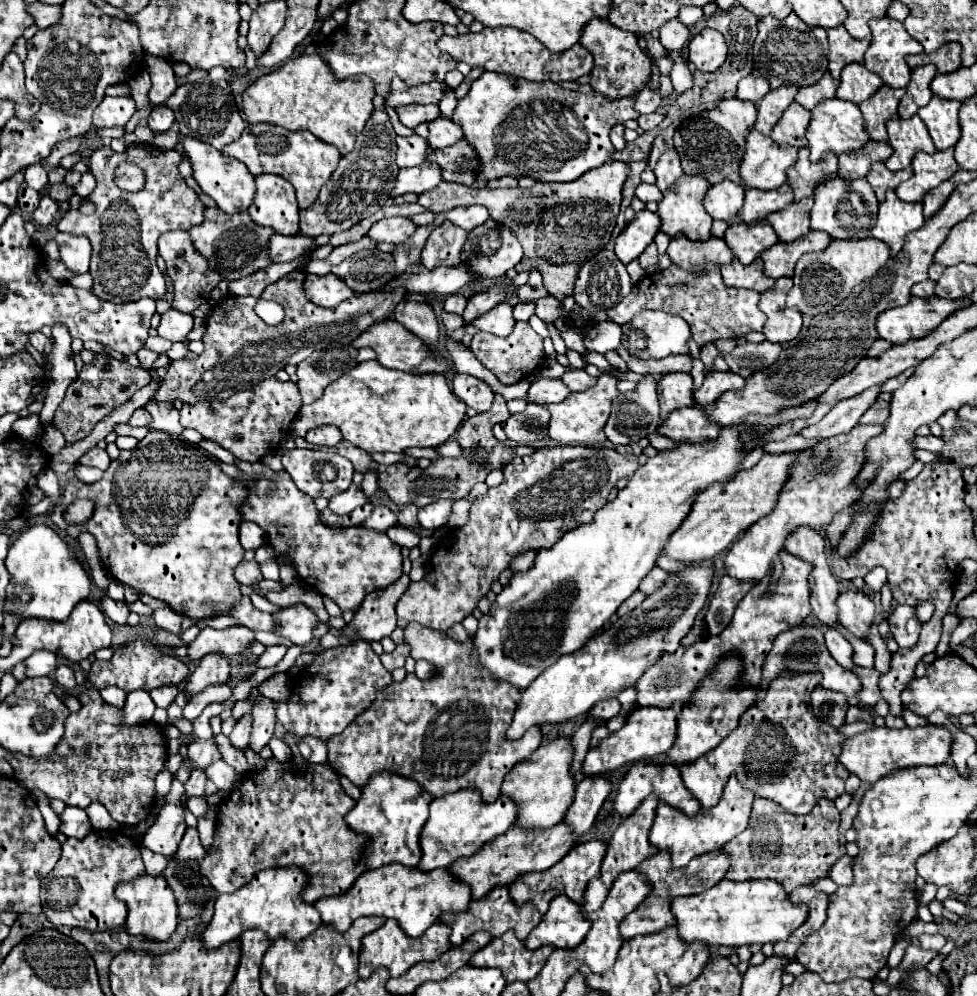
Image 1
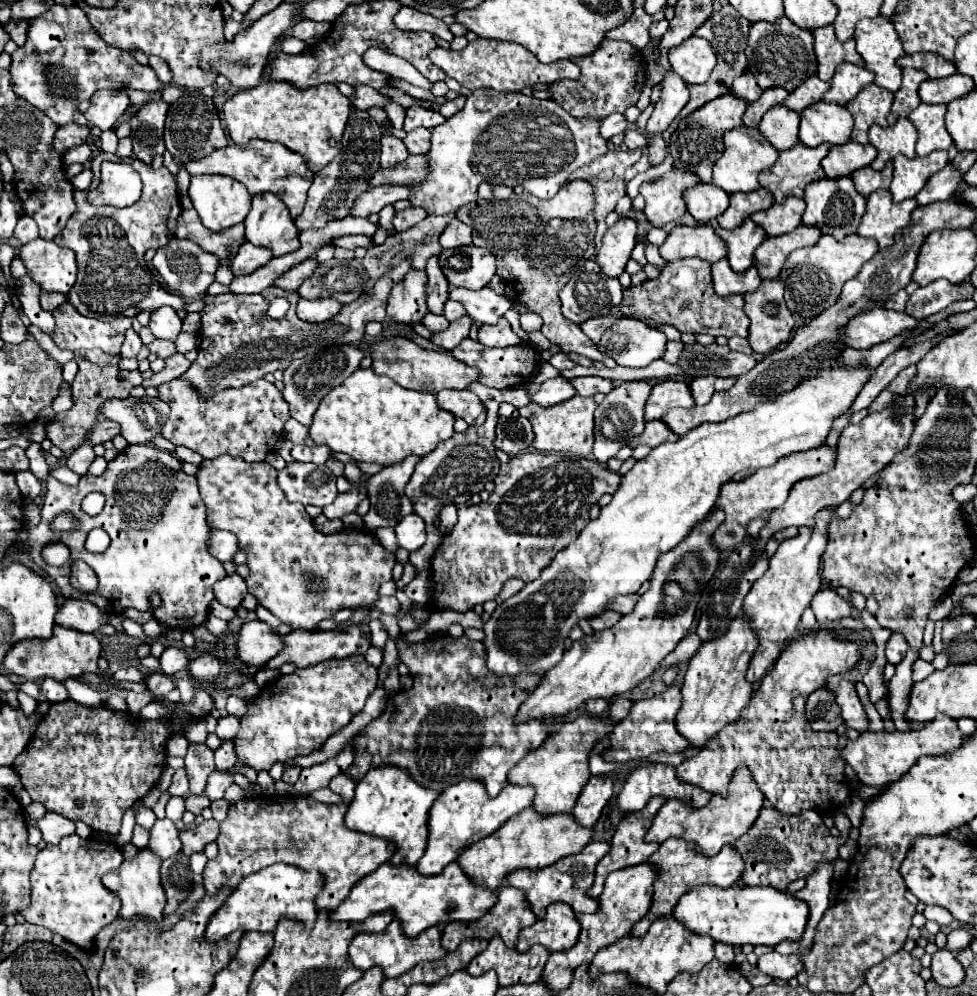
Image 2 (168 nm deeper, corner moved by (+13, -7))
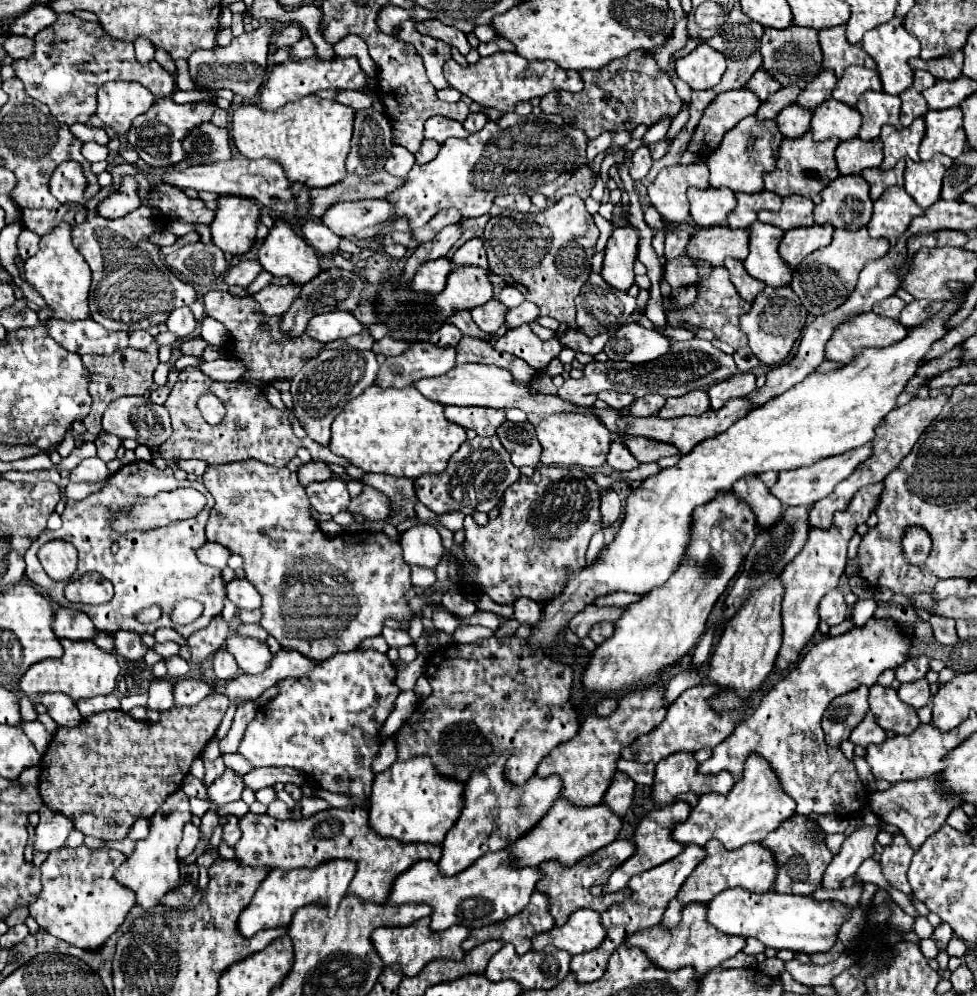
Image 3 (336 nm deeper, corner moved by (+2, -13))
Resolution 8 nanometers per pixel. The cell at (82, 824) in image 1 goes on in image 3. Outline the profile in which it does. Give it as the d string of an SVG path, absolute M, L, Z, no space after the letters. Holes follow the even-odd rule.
M47 807L39 811L39 823L35 827L35 839L33 849L35 851L55 851L61 849L69 833L73 831L71 819L63 817L63 813L55 813Z

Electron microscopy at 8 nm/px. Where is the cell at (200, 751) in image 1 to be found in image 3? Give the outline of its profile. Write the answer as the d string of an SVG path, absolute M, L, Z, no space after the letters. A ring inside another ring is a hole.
M179 789L167 797L167 801L157 809L157 813L149 819L151 833L135 843L133 853L125 859L125 863L115 871L115 879L129 887L137 895L137 903L143 909L155 907L161 897L179 887L179 861L177 861L177 845L181 843L181 829L191 819L189 811L189 797Z

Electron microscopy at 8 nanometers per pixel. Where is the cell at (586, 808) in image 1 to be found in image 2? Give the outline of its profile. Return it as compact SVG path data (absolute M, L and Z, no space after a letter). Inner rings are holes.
M590 777L572 809L574 819L582 823L582 827L592 827L610 797L612 781L608 777Z

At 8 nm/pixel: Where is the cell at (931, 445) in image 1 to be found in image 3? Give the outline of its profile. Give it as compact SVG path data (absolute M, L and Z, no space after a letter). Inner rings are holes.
M943 393L937 395L935 399L933 399L933 397L927 397L927 399L915 397L911 403L893 409L893 411L885 417L885 423L875 429L873 455L871 455L863 465L859 465L845 481L841 481L841 483L833 489L831 495L823 497L821 501L817 501L817 503L813 505L813 509L811 509L811 513L809 513L809 523L811 523L811 527L827 529L827 527L831 525L831 521L833 521L833 513L847 509L847 505L851 503L851 497L853 497L861 487L871 485L871 483L879 483L879 481L883 481L893 469L897 469L899 463L901 463L901 459L903 459L905 455L909 455L911 447L913 447L915 441L921 437L921 433L927 429L927 425L941 413L945 401L947 401L947 395L943 395Z

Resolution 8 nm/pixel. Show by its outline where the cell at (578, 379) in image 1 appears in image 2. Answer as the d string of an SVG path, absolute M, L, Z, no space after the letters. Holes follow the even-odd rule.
M576 377L570 383L580 397L594 397L596 393L610 393L614 389L614 383L602 377Z

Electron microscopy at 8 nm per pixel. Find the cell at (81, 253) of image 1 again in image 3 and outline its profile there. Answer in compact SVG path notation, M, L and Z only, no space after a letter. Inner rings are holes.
M57 225L47 237L41 237L39 251L25 263L25 281L45 299L47 307L53 311L53 319L61 321L79 321L89 317L89 287L91 287L91 269L83 261L83 255L75 249L71 241L71 225Z

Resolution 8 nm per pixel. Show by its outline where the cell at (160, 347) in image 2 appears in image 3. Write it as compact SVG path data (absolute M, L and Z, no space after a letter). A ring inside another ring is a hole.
M193 337L193 339L183 341L181 351L183 351L183 355L195 355L195 357L201 357L201 353L205 351L205 347L207 347L207 341L205 341L203 337Z

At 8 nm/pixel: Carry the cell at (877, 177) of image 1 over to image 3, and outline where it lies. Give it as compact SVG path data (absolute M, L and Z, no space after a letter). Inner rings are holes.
M877 167L877 169L867 169L867 171L861 173L861 177L869 183L869 187L871 187L871 199L873 199L873 201L879 199L881 193L883 193L887 187L891 187L891 185L897 183L893 169L891 169L891 171L883 171L883 169L879 169L879 167Z

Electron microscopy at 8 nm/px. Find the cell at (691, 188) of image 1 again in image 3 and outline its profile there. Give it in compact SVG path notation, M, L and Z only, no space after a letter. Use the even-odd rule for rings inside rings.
M691 163L691 165L669 165L659 171L657 179L649 185L649 201L651 205L661 213L665 221L671 223L683 223L689 219L689 201L687 201L687 189L689 187L709 187L709 169L705 163Z

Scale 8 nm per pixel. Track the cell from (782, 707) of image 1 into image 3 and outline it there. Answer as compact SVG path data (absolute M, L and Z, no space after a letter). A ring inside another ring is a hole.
M871 617L865 627L853 627L839 637L825 637L763 697L753 715L737 725L731 737L713 749L711 759L701 763L699 771L703 775L729 771L733 777L741 777L745 759L755 751L773 765L785 793L795 799L797 813L851 815L861 811L867 803L865 787L855 765L841 753L841 749L825 743L821 719L835 697L861 685L871 687L883 671L903 665L909 659L911 647L911 635L903 633L901 625L893 619Z

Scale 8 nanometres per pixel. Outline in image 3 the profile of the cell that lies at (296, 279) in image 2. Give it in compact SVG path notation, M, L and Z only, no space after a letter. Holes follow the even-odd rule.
M269 285L269 287L261 289L259 293L255 293L255 301L259 303L263 315L267 315L267 317L277 315L279 317L291 307L291 303L299 295L299 291L301 291L299 285L285 285L285 287Z

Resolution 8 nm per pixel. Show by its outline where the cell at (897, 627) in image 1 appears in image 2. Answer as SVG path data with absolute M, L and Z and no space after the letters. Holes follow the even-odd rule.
M894 631L894 633L892 633L892 637L890 637L890 639L888 639L888 643L886 643L886 659L888 659L890 663L898 665L898 663L904 659L906 651L908 651L906 639L904 639L898 631Z

